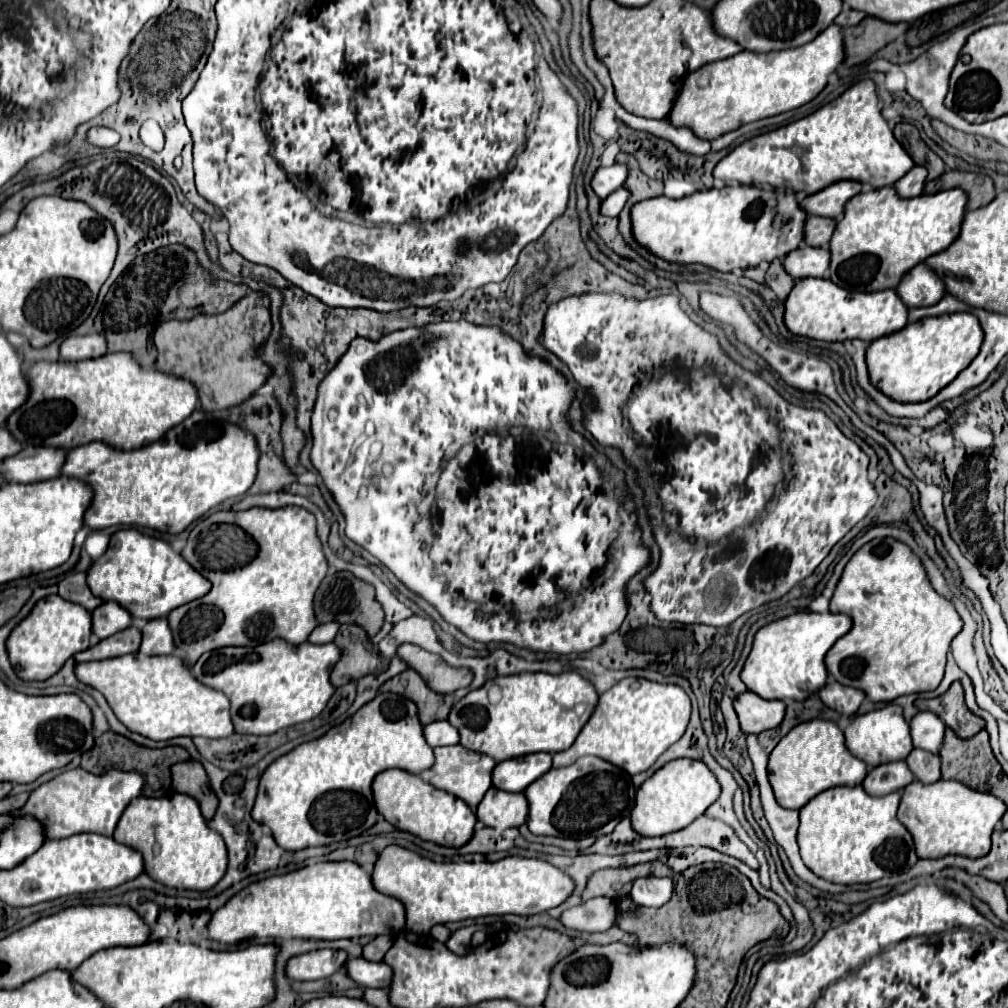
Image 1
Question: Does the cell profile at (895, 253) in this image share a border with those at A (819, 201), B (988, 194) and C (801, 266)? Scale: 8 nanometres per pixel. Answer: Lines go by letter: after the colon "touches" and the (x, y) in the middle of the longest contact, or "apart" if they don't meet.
A: touches (846, 204)
B: touches (961, 190)
C: touches (829, 261)

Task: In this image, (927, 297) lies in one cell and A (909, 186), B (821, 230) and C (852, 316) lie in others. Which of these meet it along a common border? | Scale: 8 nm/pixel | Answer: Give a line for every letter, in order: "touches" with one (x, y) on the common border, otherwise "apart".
A: apart
B: apart
C: touches (902, 299)

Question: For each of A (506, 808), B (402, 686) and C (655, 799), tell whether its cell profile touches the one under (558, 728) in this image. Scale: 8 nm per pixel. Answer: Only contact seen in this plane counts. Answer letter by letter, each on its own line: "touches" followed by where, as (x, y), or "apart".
A: apart
B: touches (449, 710)
C: apart

